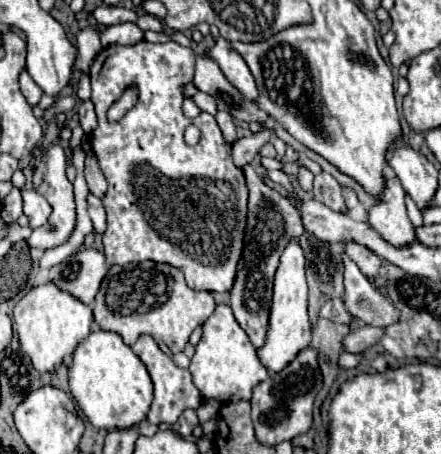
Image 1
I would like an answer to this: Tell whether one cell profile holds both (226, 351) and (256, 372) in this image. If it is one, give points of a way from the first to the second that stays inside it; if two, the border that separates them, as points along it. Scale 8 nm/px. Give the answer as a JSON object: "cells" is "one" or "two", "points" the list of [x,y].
{"cells":"one","points":[[241,359]]}

